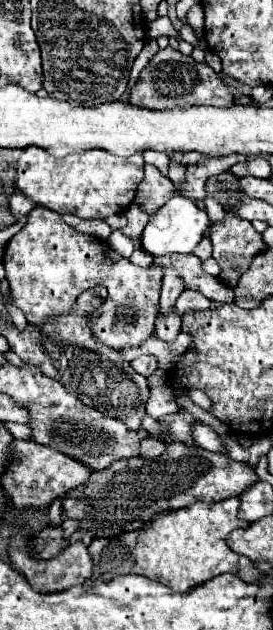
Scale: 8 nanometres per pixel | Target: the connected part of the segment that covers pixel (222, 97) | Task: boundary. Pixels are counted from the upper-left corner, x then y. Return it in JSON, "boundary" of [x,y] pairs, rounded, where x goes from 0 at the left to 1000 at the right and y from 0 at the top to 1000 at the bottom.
{"boundary":[[[615,73],[601,79],[579,79],[542,98],[542,105],[513,114],[498,133],[476,140],[469,162],[520,171],[623,175],[652,168],[718,168],[718,165],[850,168],[857,156],[835,149],[828,133],[762,102],[725,102],[711,98],[703,89],[674,89]]]}

